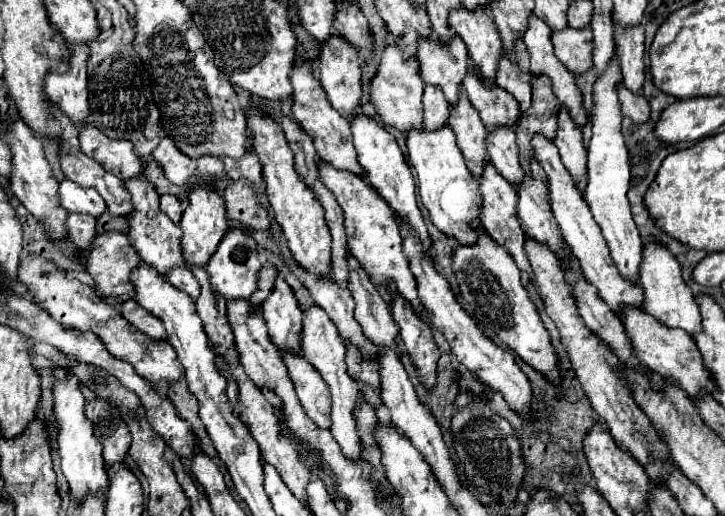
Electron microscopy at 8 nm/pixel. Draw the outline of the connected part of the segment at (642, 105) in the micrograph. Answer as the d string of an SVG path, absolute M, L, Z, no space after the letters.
M624 85L618 89L624 117L630 117L634 123L646 123L650 119L650 105L642 95L630 93Z

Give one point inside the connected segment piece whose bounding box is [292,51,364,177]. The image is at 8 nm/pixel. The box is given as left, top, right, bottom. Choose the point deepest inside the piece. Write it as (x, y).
(332, 137)

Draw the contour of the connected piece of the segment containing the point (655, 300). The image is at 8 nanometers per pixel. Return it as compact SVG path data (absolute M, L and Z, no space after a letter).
M650 241L644 245L642 251L642 265L640 265L640 285L644 287L644 311L654 315L662 325L680 327L686 333L696 333L702 329L700 325L700 311L694 301L690 287L682 279L678 259L658 241Z

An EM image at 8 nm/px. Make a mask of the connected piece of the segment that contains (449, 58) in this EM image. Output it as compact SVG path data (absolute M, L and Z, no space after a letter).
M454 35L448 45L442 45L438 39L422 39L418 61L424 83L440 87L454 107L464 75L468 73L468 49L464 41L458 35Z

